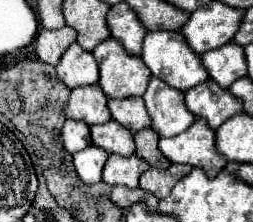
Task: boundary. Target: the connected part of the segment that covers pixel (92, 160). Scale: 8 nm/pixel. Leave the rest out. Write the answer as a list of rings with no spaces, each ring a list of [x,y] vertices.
[[[88,145],[84,151],[74,153],[74,169],[80,177],[80,181],[84,181],[84,185],[96,185],[102,179],[102,167],[108,159],[108,153],[100,147]]]

